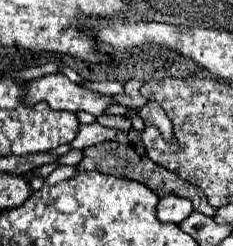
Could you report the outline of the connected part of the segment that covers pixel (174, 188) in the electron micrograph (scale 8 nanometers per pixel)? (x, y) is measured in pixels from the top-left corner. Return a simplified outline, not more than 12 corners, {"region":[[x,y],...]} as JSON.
{"region":[[99,143],[83,151],[79,171],[127,177],[191,199],[193,209],[215,217],[203,191],[177,173],[139,155],[131,145]]}

